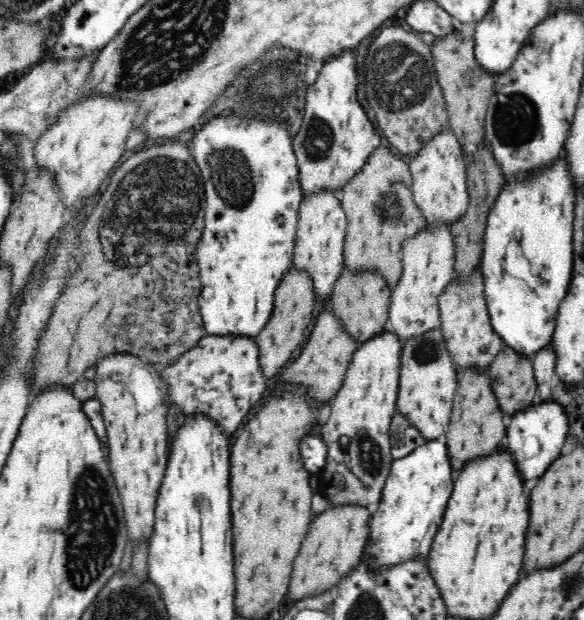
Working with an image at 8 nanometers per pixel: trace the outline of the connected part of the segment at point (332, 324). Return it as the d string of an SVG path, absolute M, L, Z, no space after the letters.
M325 304L316 312L310 337L307 337L306 345L302 347L302 353L298 353L298 357L282 371L282 381L284 383L301 383L307 387L313 403L317 403L317 405L327 403L342 387L342 381L346 377L350 361L352 361L352 356L358 346L359 342L346 333L345 327L339 317L333 313L331 306Z

